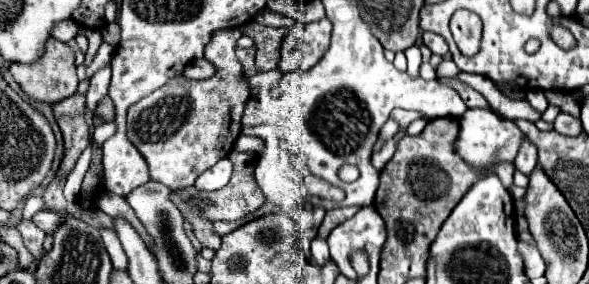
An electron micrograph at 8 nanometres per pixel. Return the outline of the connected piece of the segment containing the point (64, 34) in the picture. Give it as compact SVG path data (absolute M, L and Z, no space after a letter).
M69 18L69 20L61 22L61 24L55 24L55 30L51 30L51 36L57 38L57 40L61 40L61 42L69 42L71 38L77 36L77 28L79 26Z

